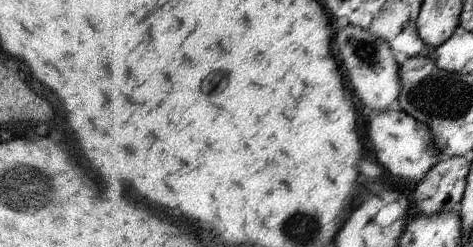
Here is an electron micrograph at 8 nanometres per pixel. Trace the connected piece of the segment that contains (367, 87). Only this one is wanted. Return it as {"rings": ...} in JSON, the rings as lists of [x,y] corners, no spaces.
{"rings":[[[349,24],[337,38],[337,52],[363,108],[383,113],[397,107],[402,88],[399,60],[383,38]]]}

